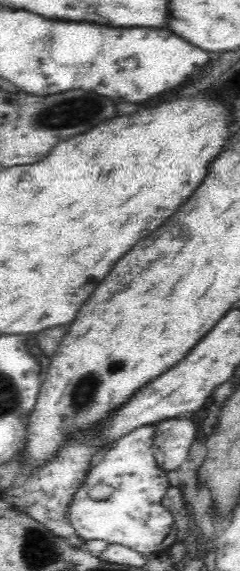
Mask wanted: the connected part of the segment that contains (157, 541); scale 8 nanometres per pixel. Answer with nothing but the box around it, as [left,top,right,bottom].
[68,424,178,555]

